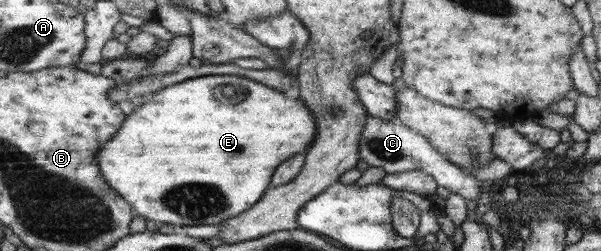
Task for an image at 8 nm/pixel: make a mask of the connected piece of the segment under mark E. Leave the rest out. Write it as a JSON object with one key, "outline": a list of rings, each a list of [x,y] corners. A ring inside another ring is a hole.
{"outline":[[[205,75],[187,79],[155,92],[147,102],[135,106],[123,129],[97,153],[105,181],[133,207],[134,216],[173,226],[220,226],[244,214],[260,202],[271,187],[275,169],[295,153],[309,150],[317,138],[315,113],[300,98],[292,99],[279,89],[263,87],[257,81],[241,79],[247,85],[247,99],[225,107],[215,99],[215,87],[237,85],[239,75]]]}

